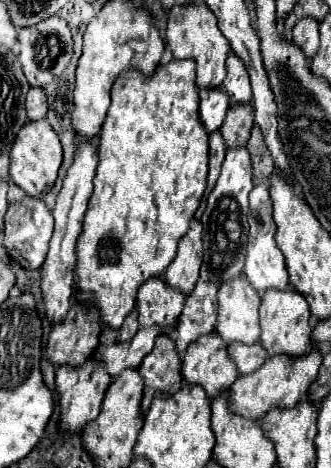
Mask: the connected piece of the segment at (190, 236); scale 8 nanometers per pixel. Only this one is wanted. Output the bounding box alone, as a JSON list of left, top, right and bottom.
[165,220,203,294]

